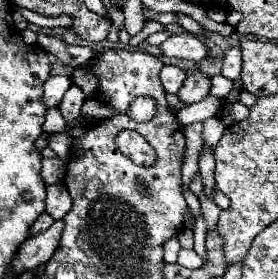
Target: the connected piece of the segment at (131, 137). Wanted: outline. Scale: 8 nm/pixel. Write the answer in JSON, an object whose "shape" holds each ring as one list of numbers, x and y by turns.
{"shape":[[134,130,120,132,116,138,116,144,124,156,128,156,132,162,136,162,140,166,150,166,156,162,156,154,154,154,152,146]]}

